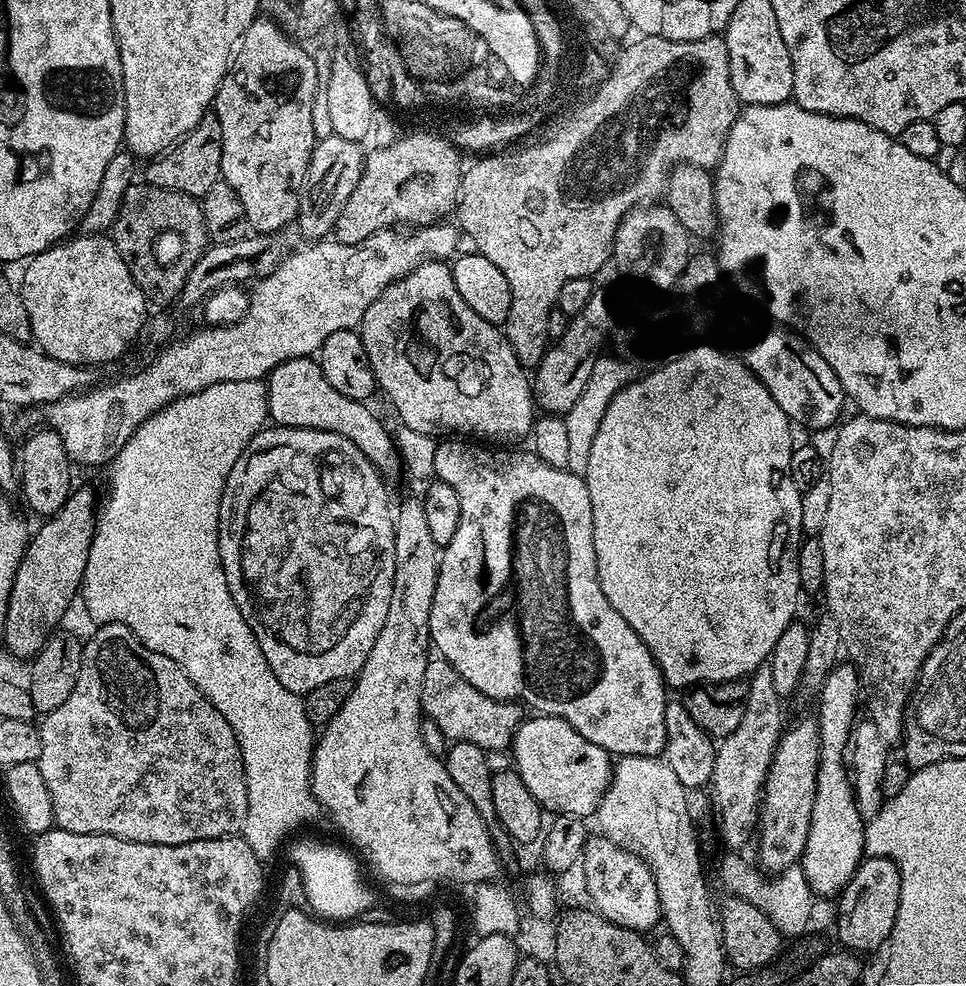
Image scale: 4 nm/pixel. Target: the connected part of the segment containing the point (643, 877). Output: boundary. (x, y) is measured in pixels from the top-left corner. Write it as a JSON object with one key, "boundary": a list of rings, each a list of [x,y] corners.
{"boundary":[[[599,834],[593,835],[586,842],[582,855],[582,869],[584,868],[584,888],[592,899],[591,907],[600,915],[605,916],[610,922],[620,924],[623,928],[633,928],[635,932],[647,933],[647,928],[652,928],[661,923],[660,903],[658,902],[658,886],[646,866],[646,862],[636,852],[624,848]]]}

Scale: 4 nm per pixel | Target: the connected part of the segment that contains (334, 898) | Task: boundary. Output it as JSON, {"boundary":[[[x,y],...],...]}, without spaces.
{"boundary":[[[314,838],[295,840],[287,845],[286,860],[300,872],[305,903],[317,917],[328,922],[350,922],[375,905],[374,894],[364,882],[361,863],[347,847]]]}

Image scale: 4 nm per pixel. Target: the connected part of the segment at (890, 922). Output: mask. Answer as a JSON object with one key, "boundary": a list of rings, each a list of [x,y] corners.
{"boundary":[[[868,856],[854,870],[844,891],[839,893],[839,900],[840,905],[836,908],[836,936],[844,943],[841,945],[857,954],[872,952],[880,947],[883,949],[889,943],[900,905],[900,867],[886,856]]]}

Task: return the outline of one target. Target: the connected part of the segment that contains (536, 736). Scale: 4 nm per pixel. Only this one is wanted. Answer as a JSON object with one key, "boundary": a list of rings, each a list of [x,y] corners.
{"boundary":[[[532,714],[529,720],[521,719],[510,745],[511,752],[516,759],[514,771],[526,782],[526,790],[534,794],[541,809],[552,814],[591,817],[612,781],[613,761],[609,752],[582,738],[570,722],[557,716]]]}

